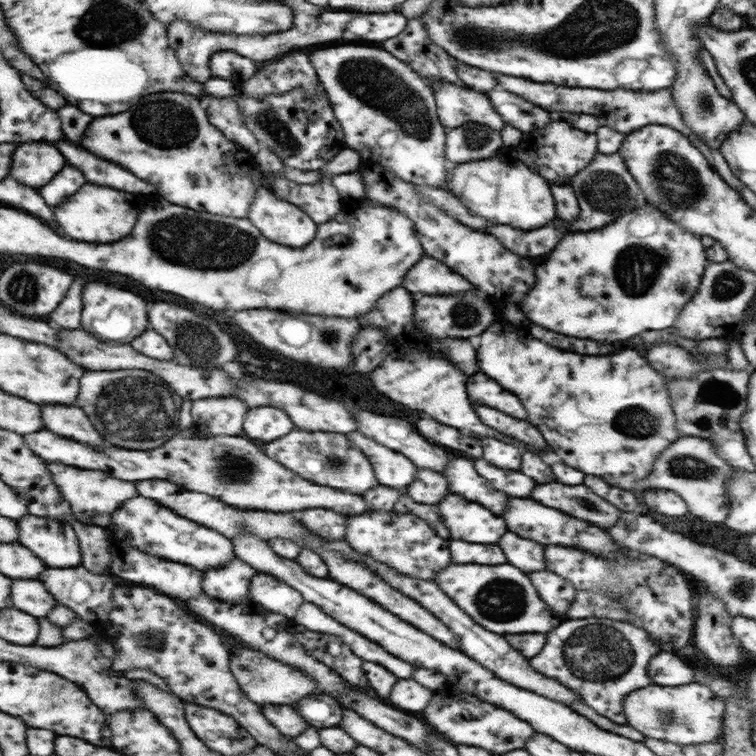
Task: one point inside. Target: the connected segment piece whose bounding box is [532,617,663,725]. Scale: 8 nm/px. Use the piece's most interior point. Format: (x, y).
(603, 661)

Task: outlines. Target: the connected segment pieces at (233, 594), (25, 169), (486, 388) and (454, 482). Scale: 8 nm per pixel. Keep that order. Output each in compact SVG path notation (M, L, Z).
M235 557L222 568L202 571L202 586L208 597L228 603L251 601L250 580L257 570Z
M24 144L16 152L14 176L34 188L50 184L68 166L66 156L54 144Z
M482 372L472 374L468 380L472 382L472 400L476 400L476 406L492 404L492 408L500 408L502 412L508 412L510 416L516 416L520 420L528 418L518 396L510 390L504 390L496 380L484 376Z
M462 458L452 460L450 468L446 470L446 478L450 482L452 493L460 496L468 496L468 500L476 500L478 504L488 504L492 512L500 512L500 516L506 510L508 496L504 492L494 490L488 480L484 480L476 470L474 464Z

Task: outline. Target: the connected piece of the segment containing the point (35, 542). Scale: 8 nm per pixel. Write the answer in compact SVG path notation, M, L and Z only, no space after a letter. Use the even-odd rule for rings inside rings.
M46 516L22 517L20 542L34 550L52 568L76 568L84 562L79 533L73 522L62 524Z

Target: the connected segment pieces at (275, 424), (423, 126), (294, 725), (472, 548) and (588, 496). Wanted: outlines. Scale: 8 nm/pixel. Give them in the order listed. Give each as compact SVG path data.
M266 406L266 408L252 408L252 412L248 412L248 432L244 436L254 438L255 442L264 440L267 443L270 440L280 439L280 436L292 430L295 430L294 423L284 410Z
M374 44L328 46L314 50L309 59L330 99L332 111L344 132L344 141L348 148L355 149L362 160L380 163L401 180L415 186L425 185L438 189L447 187L450 168L448 160L444 158L446 130L440 124L438 114L434 114L434 92L431 85L415 69Z
M260 704L260 709L268 721L286 737L302 735L310 727L294 706L286 704Z
M462 539L450 540L452 562L456 564L497 565L507 562L507 555L497 543L476 544Z
M558 482L542 484L540 488L536 488L536 496L532 498L544 506L562 510L574 518L594 522L600 528L616 526L622 514L610 502L604 502L602 498L594 496L584 484L580 486L564 486Z

